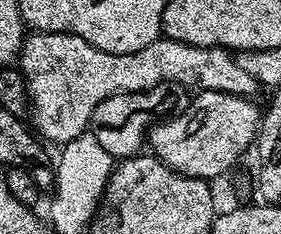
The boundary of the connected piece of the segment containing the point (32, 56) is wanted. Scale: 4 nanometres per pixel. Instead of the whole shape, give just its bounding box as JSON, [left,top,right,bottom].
[17,31,261,145]

